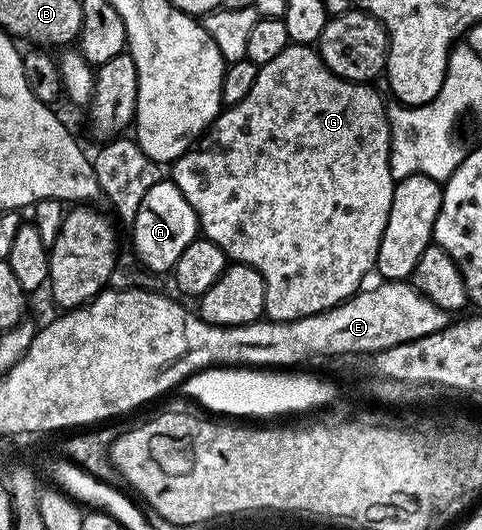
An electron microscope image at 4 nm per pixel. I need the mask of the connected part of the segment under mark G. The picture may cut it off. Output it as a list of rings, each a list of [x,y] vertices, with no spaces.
[[[289,42],[286,50],[278,54],[278,58],[257,67],[250,94],[246,94],[242,102],[225,107],[212,123],[212,127],[201,135],[198,143],[171,165],[170,179],[176,183],[178,190],[182,190],[182,194],[186,194],[186,202],[194,206],[203,239],[217,244],[227,254],[229,261],[248,264],[262,274],[266,282],[264,316],[269,320],[297,320],[327,312],[329,308],[335,308],[337,304],[349,300],[361,291],[368,271],[371,273],[375,269],[378,246],[382,242],[392,205],[394,181],[390,166],[392,131],[386,100],[372,87],[371,83],[356,84],[352,80],[338,78],[324,65],[315,47]]]

